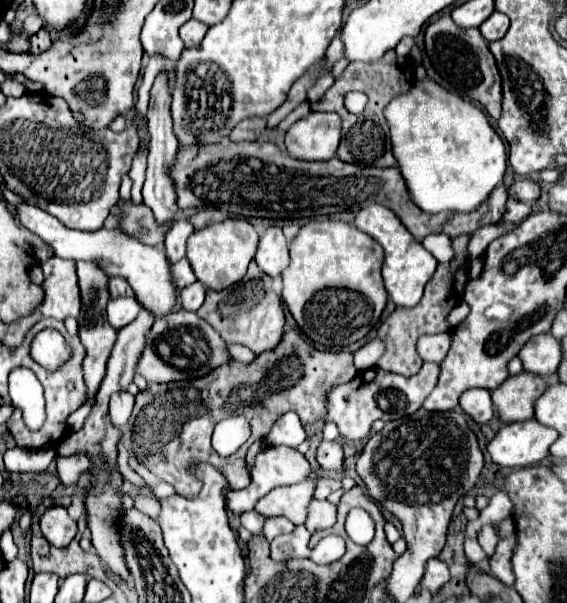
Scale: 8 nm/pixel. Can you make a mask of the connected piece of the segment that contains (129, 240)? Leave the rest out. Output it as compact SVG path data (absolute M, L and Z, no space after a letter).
M22 203L16 209L18 209L18 217L22 225L30 229L32 233L36 233L40 239L44 239L58 257L70 259L70 261L98 261L98 265L102 265L106 273L128 279L136 299L146 309L150 309L156 317L170 313L172 307L176 305L178 297L170 279L170 263L164 251L152 245L142 245L142 241L138 241L136 237L126 237L126 233L122 233L122 229L116 229L116 227L114 229L102 227L98 231L76 231L76 229L64 227L56 217L52 217L50 213L34 205Z

